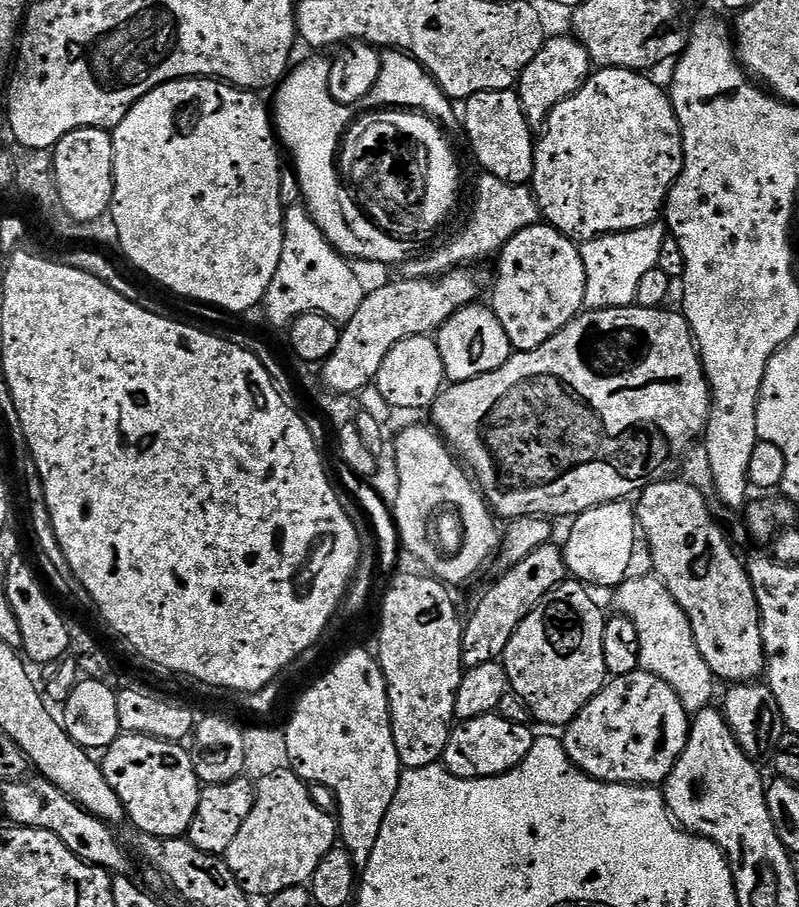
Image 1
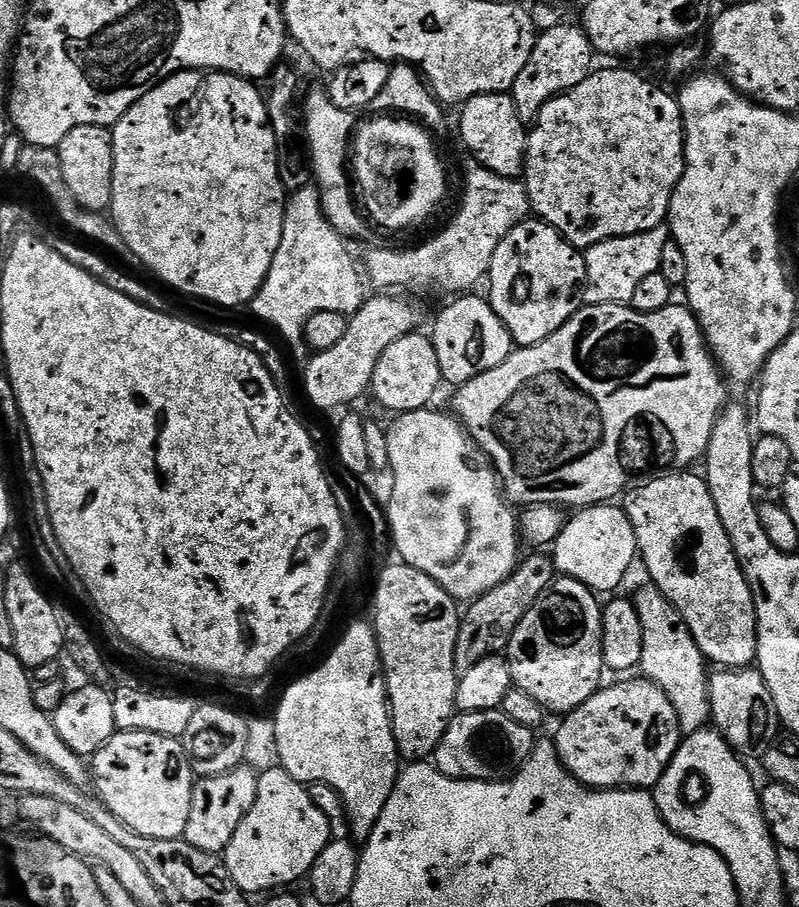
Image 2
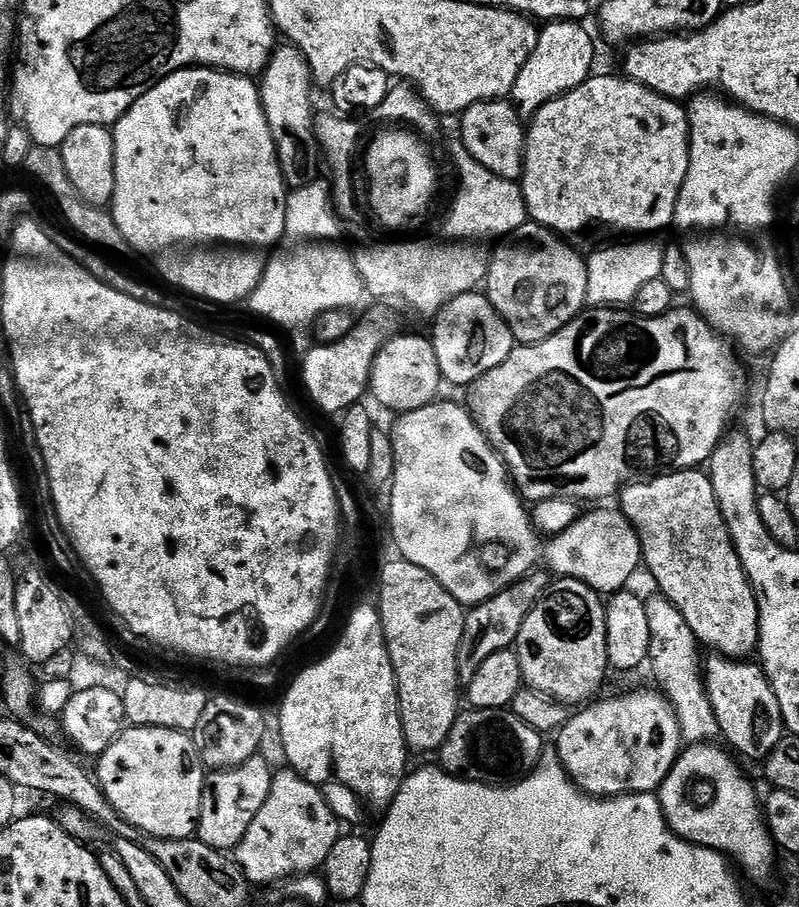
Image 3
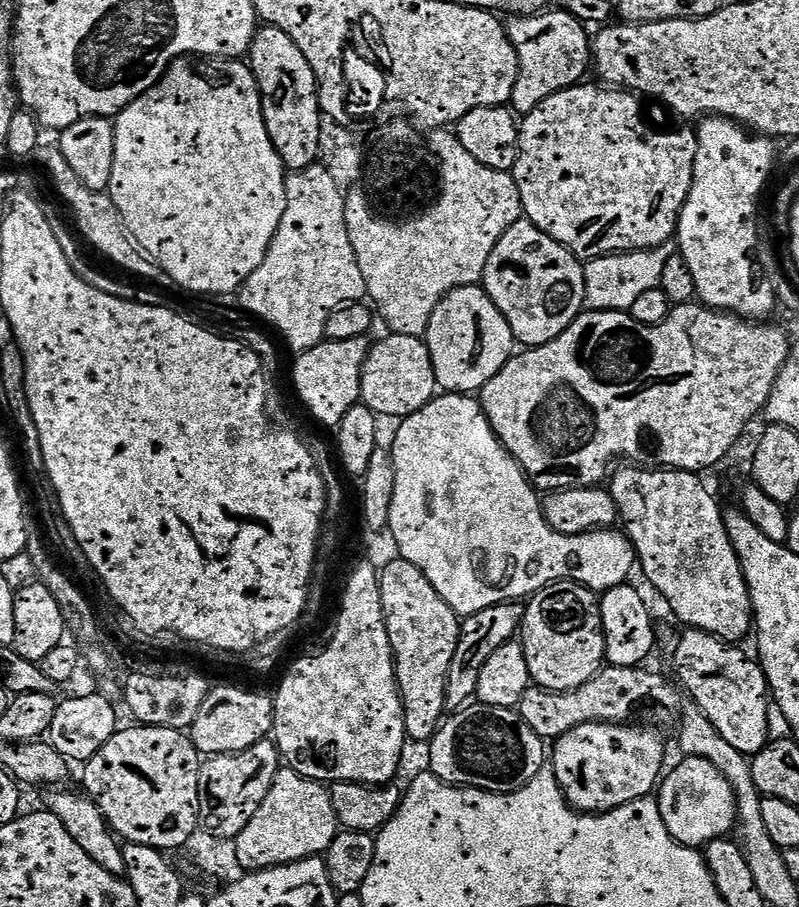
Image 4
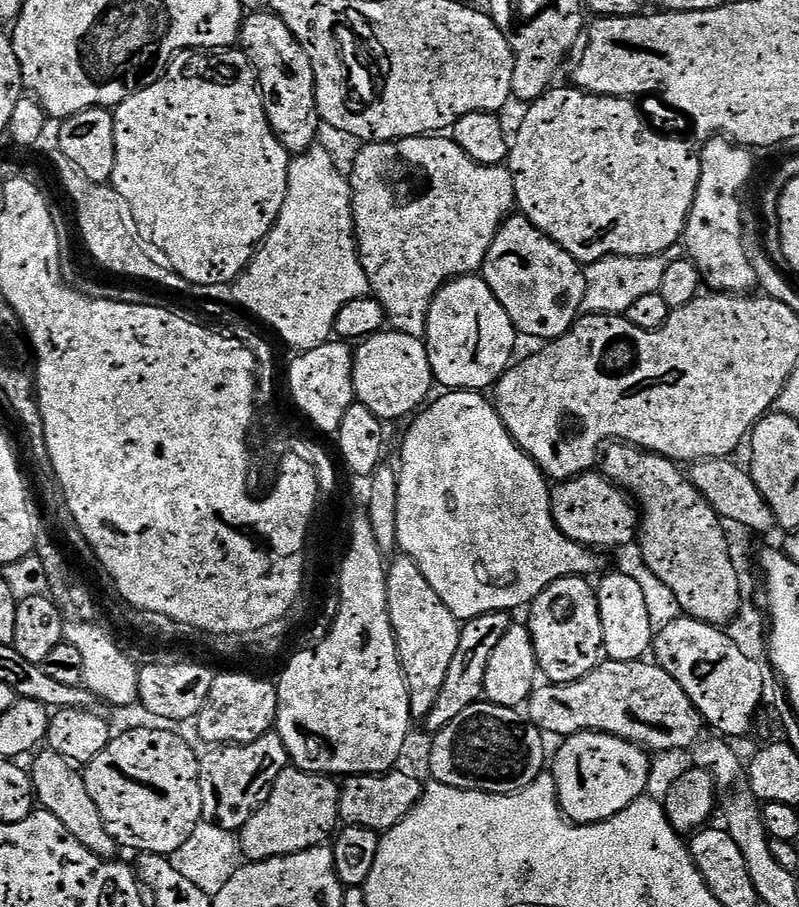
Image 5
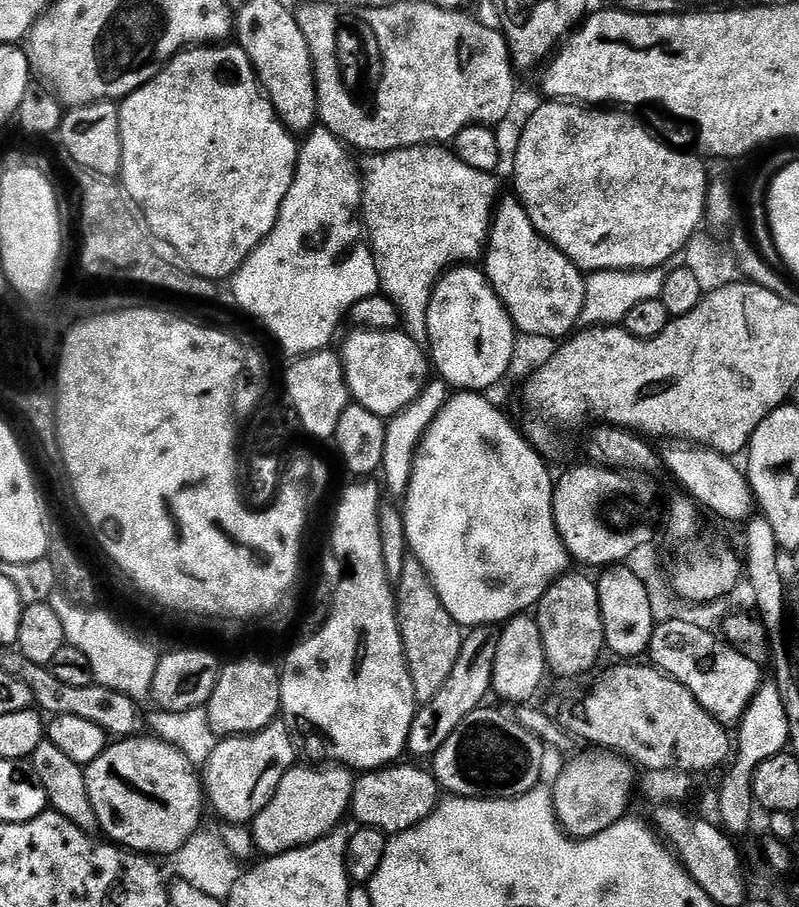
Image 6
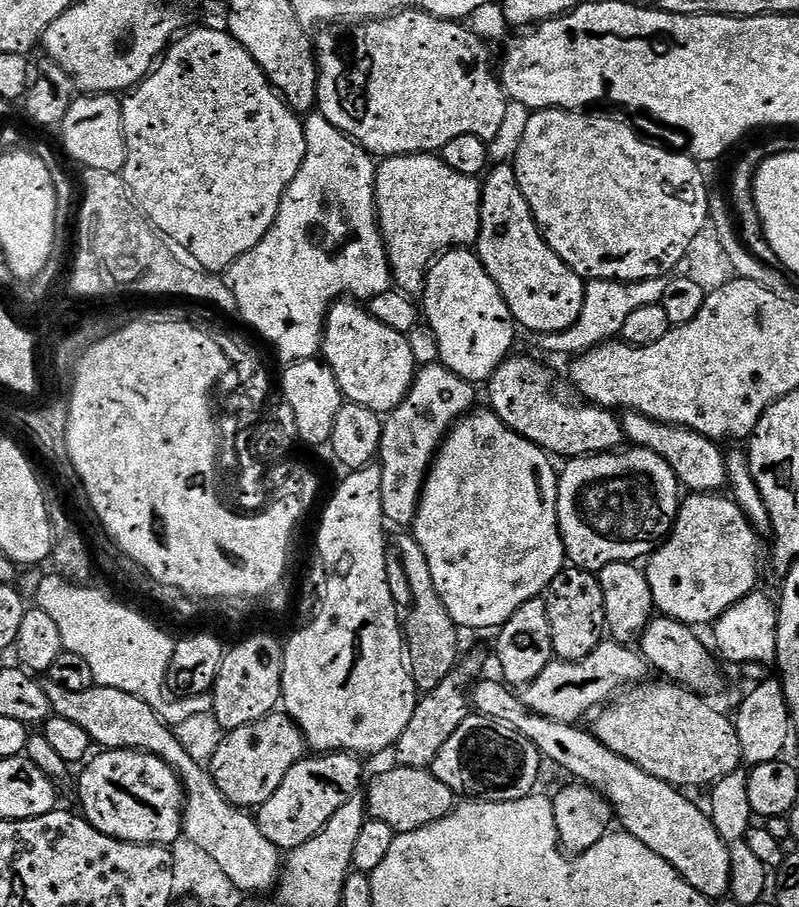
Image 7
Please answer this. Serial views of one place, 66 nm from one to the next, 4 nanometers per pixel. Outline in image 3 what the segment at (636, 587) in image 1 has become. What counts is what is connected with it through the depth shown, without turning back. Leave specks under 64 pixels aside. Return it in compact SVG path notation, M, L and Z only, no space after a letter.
M653 595L653 600L646 603L646 618L650 618L650 650L647 663L652 664L652 672L656 675L659 691L665 700L672 705L676 721L680 727L680 739L685 745L707 744L720 736L718 718L714 708L710 706L708 692L704 689L704 681L700 660L696 658L698 641L694 630L686 626L686 618L674 605L663 596Z

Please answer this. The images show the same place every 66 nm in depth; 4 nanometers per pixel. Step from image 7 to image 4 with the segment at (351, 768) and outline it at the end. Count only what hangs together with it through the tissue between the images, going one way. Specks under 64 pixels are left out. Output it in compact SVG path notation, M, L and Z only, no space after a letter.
M284 766L274 778L274 786L270 786L270 794L266 794L266 802L262 802L258 814L254 814L254 818L246 822L246 830L242 830L242 834L236 836L234 843L238 862L245 873L251 873L262 871L264 868L282 867L285 864L296 863L300 859L323 857L334 842L337 831L331 791L321 781L311 780L301 772Z

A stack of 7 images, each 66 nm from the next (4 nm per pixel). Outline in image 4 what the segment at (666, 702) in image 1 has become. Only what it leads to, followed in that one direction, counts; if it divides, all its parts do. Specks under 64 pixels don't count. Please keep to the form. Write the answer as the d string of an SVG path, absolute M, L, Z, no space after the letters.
M625 722L574 726L574 730L562 734L551 745L550 766L564 797L576 811L608 812L611 808L651 797L657 791L665 771L664 740L654 729L634 725Z

